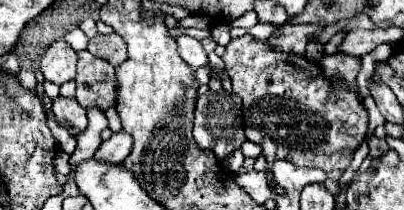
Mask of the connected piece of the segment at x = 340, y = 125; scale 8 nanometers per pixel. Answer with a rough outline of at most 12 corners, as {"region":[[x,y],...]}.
{"region":[[250,35],[222,59],[272,165],[338,181],[366,137],[356,95]]}

